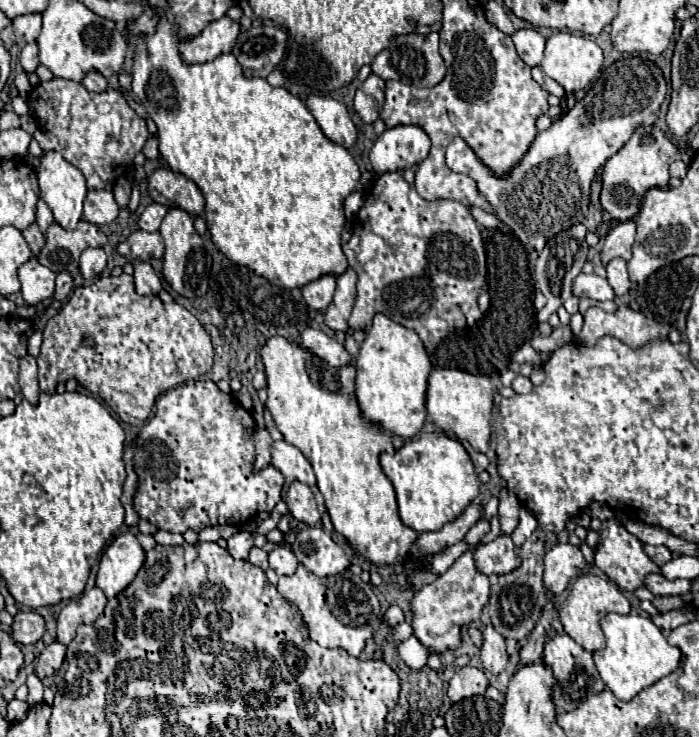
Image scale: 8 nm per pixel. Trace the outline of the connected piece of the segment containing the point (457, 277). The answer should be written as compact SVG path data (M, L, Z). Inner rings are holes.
M400 172L382 174L366 192L366 202L356 216L352 238L342 250L358 274L358 298L350 316L350 330L368 332L374 314L382 312L390 320L418 332L426 350L432 352L442 338L482 318L478 296L486 284L486 252L472 214L464 204L454 200L426 202L414 186L404 182ZM398 234L402 234L400 240L396 238Z

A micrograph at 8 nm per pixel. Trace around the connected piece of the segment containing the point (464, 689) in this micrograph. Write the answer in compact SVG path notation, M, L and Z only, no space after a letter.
M462 666L456 670L456 674L450 680L448 696L452 702L460 702L464 698L484 694L486 688L488 688L488 678L482 670L472 666Z

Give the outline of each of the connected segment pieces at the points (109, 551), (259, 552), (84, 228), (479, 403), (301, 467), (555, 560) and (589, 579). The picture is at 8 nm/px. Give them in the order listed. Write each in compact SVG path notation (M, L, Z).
M124 532L104 550L100 558L100 570L96 586L104 590L108 598L120 594L138 574L144 564L144 550L132 532Z
M252 548L250 550L250 554L248 554L248 560L250 560L250 564L254 564L254 566L258 566L258 568L262 568L262 570L266 570L268 568L268 560L266 560L266 552L262 550L262 548Z
M80 220L80 224L74 230L64 230L60 224L52 222L48 226L46 246L42 248L38 262L50 268L52 272L76 274L82 250L90 246L104 248L106 244L108 238L96 224Z
M434 368L428 380L428 400L426 410L436 426L444 432L454 432L458 440L468 440L474 450L488 452L490 442L490 418L494 406L494 394L497 391L498 376L468 374L462 370Z
M280 440L280 442L274 442L270 450L272 450L272 464L280 468L286 480L298 480L308 486L316 486L312 464L304 458L304 454L298 448Z
M556 544L544 556L544 584L552 594L562 594L586 566L578 546Z
M584 574L584 576L576 578L576 582L572 584L572 590L566 598L566 604L562 604L560 610L558 610L560 622L566 630L566 634L572 636L578 644L582 644L588 652L594 652L594 650L605 647L605 636L599 622L602 616L606 616L608 612L628 614L630 612L630 602L626 600L626 596L622 594L622 590L618 588L616 582L612 582L608 578L594 576L594 574Z

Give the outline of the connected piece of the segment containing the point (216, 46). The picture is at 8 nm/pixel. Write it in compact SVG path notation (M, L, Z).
M224 16L220 20L210 22L200 36L180 42L180 56L188 64L210 62L216 56L230 52L238 36L240 22L232 20L230 16Z

